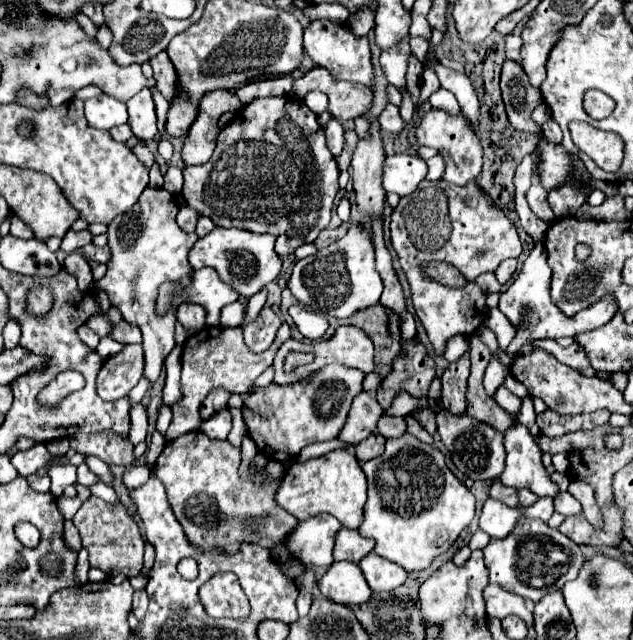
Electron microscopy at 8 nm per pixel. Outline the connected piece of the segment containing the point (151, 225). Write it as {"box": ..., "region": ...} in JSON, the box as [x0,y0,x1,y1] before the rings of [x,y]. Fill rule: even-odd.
{"box":[97,188,197,382],"region":[[[145,188],[141,198],[137,200],[131,212],[117,216],[107,230],[109,248],[113,252],[107,262],[107,274],[97,282],[111,300],[111,304],[123,314],[125,322],[135,324],[143,332],[143,348],[145,348],[145,370],[143,376],[149,382],[155,382],[161,374],[163,362],[167,354],[175,348],[175,316],[169,312],[167,316],[155,314],[155,296],[157,288],[163,282],[175,280],[179,284],[187,284],[193,272],[187,252],[193,248],[197,234],[185,232],[177,226],[175,216],[179,206],[177,200],[163,188]]]}

